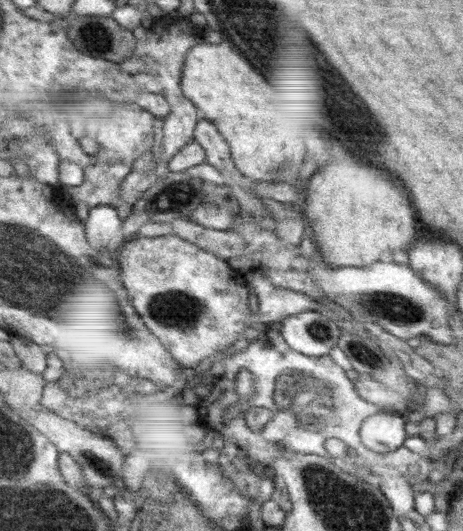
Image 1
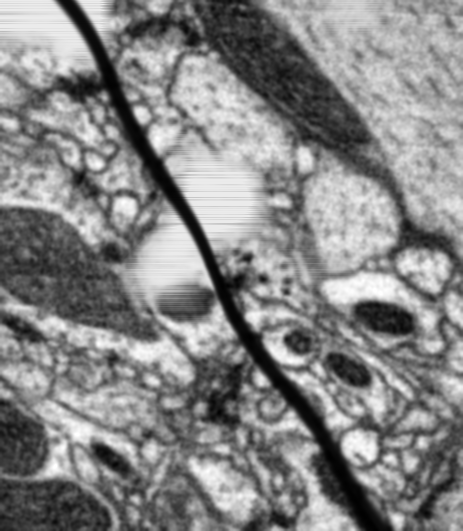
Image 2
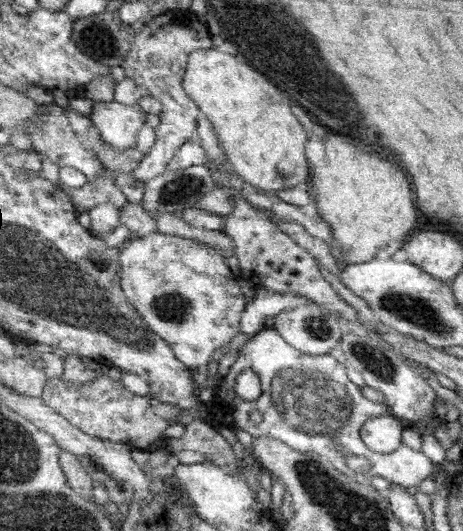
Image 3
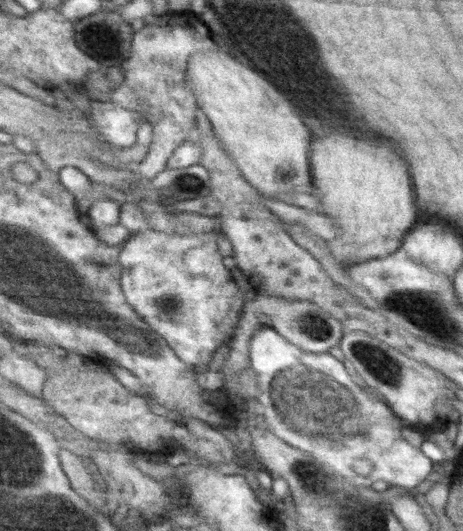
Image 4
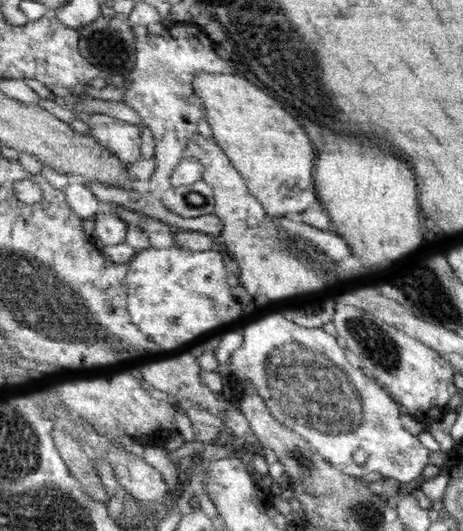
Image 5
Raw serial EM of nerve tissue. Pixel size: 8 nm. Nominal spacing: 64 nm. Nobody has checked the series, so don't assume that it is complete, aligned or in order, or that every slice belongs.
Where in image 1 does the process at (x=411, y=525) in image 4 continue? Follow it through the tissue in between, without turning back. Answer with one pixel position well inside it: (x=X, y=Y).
(x=394, y=483)

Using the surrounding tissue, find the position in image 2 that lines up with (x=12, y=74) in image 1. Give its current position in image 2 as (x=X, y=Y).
(x=29, y=64)

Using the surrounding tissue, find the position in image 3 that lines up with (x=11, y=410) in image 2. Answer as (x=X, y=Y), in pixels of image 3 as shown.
(x=2, y=416)

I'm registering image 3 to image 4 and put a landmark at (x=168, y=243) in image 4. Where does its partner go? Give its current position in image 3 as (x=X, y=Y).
(x=168, y=243)

